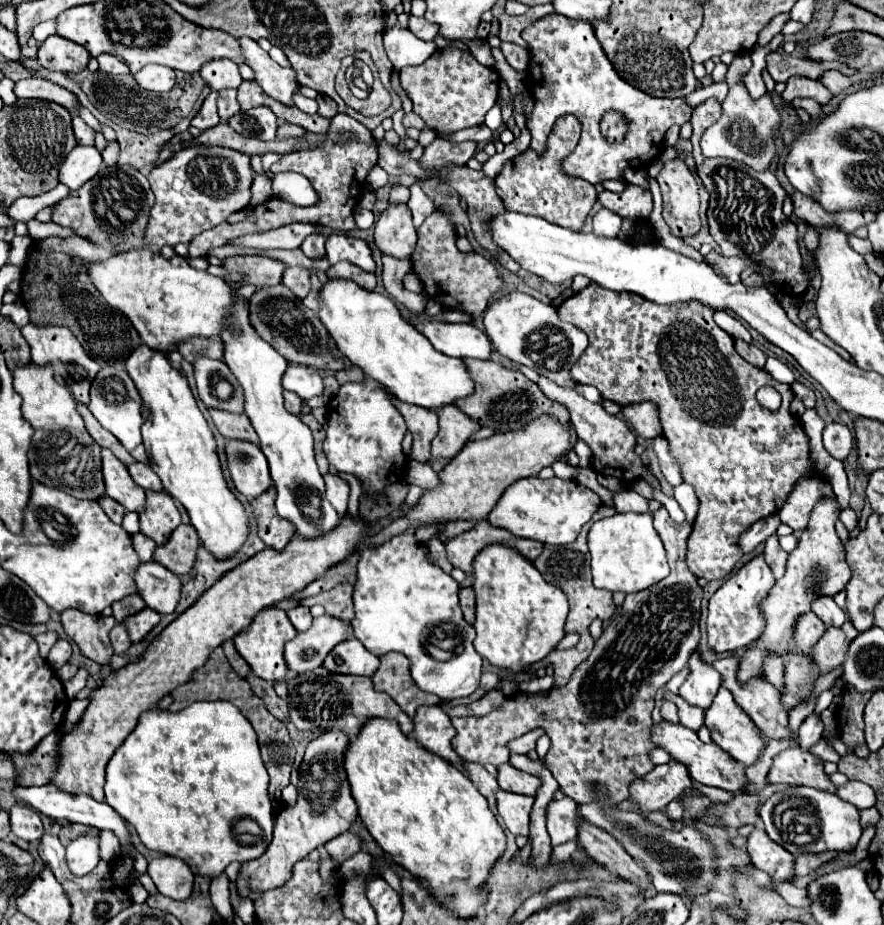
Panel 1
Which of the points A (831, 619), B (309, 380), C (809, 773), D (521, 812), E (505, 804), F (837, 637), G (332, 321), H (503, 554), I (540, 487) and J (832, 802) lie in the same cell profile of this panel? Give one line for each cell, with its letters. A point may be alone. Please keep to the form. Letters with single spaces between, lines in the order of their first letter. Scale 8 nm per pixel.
A
B
C
D E
F
G
H
I
J

